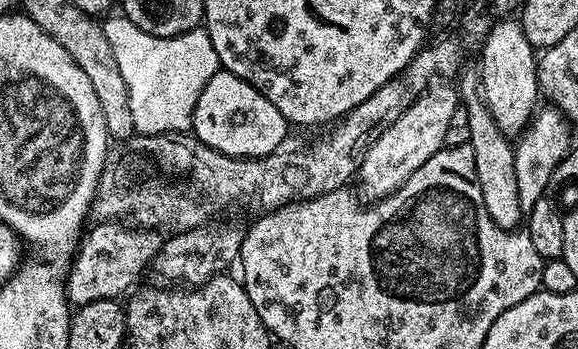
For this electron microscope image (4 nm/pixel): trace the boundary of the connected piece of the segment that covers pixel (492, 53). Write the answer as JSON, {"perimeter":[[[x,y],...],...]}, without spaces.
{"perimeter":[[[511,16],[496,21],[487,31],[486,38],[482,39],[481,46],[483,55],[479,58],[477,69],[485,104],[493,114],[497,128],[503,134],[519,136],[535,117],[536,109],[541,102],[536,47],[529,44],[522,21]]]}

